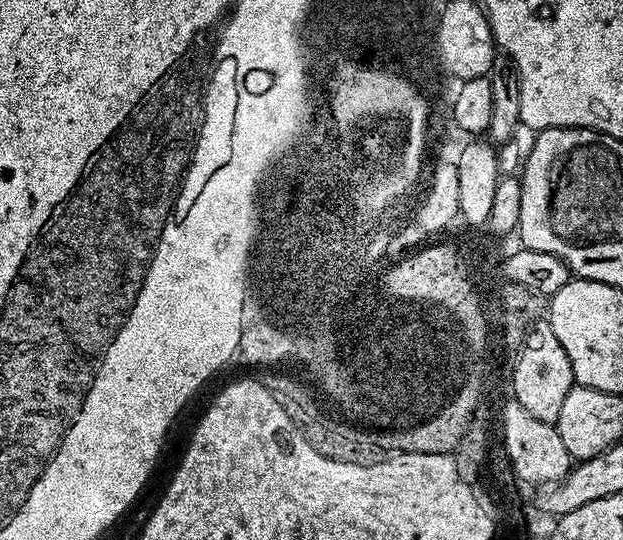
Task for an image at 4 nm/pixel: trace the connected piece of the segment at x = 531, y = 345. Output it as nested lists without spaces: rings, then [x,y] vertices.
[[[549,319],[538,320],[525,333],[526,345],[518,356],[518,365],[514,368],[513,399],[517,400],[532,418],[540,418],[540,422],[554,424],[560,414],[560,406],[564,406],[564,398],[568,398],[571,388],[575,387],[572,374],[572,362],[568,362],[568,354],[564,354],[564,346],[560,346],[560,338],[552,334]]]

